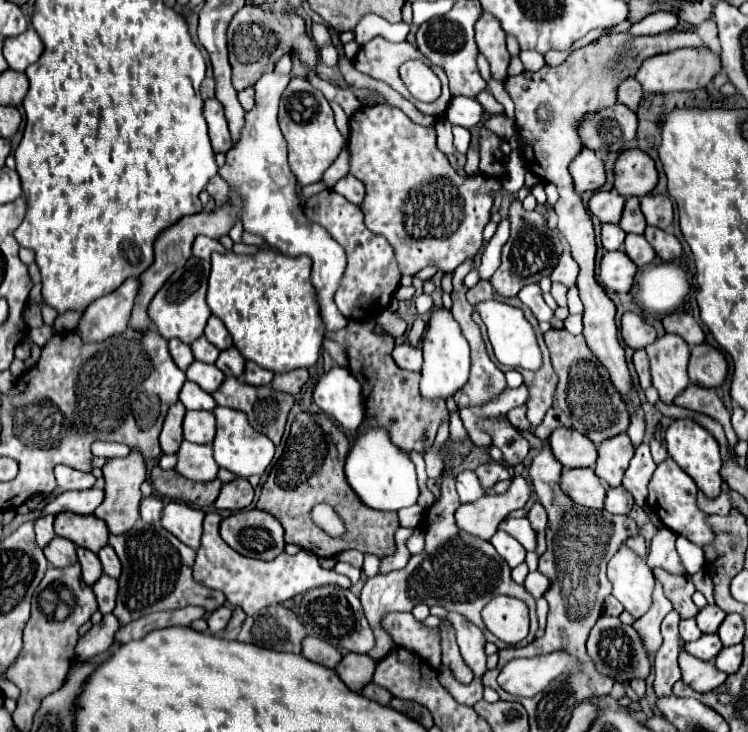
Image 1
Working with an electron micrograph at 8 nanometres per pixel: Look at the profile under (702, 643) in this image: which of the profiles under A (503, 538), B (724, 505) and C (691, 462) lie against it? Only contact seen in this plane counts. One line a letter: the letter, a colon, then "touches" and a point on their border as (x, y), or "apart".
A: apart
B: apart
C: apart

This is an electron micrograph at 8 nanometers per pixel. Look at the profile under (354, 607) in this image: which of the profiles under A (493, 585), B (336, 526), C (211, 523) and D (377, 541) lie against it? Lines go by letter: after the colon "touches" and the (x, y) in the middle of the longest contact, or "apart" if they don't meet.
A: touches (368, 624)
B: apart
C: touches (313, 588)
D: apart

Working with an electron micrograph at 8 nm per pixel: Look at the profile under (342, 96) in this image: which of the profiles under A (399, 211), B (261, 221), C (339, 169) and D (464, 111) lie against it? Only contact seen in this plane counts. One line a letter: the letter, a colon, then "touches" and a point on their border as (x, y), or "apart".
A: touches (357, 110)
B: touches (261, 76)
C: apart
D: apart

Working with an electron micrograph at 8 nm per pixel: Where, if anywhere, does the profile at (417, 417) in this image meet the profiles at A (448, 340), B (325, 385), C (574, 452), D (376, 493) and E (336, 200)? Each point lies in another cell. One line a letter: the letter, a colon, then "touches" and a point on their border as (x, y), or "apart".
A: touches (423, 394)
B: touches (361, 395)
C: apart
D: touches (388, 437)
E: touches (361, 319)

